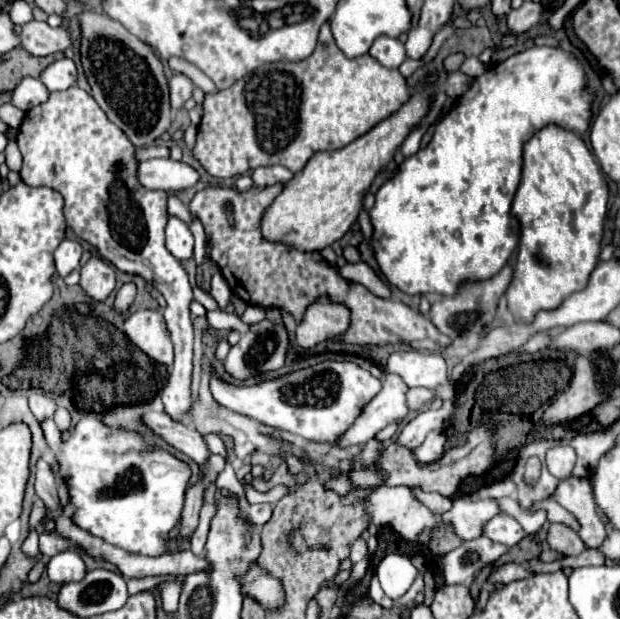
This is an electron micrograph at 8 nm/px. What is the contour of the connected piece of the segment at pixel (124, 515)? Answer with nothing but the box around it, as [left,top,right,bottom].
[40,418,190,556]

